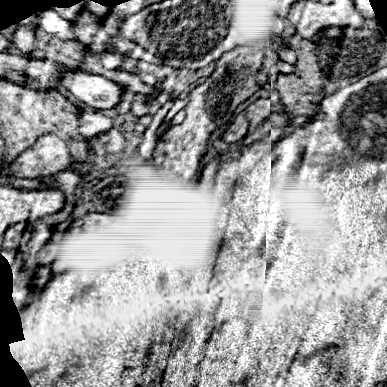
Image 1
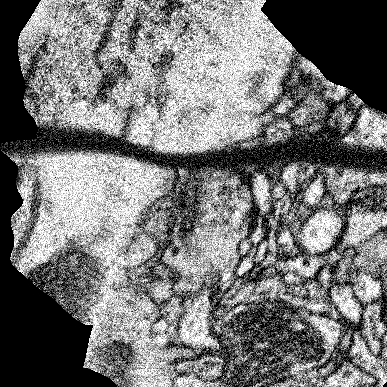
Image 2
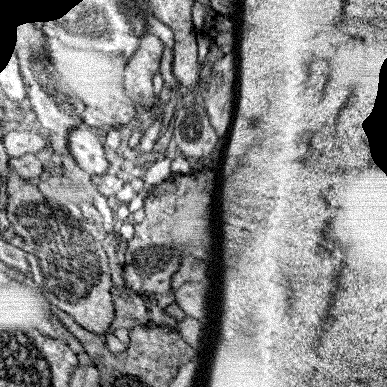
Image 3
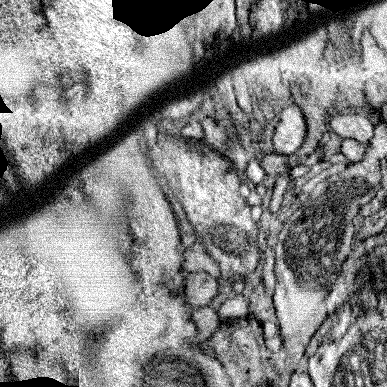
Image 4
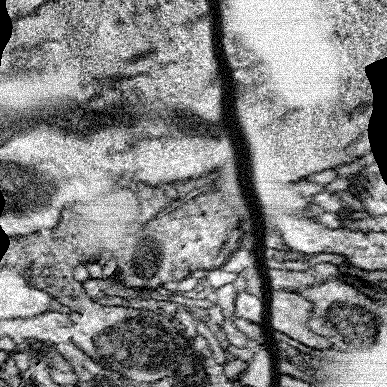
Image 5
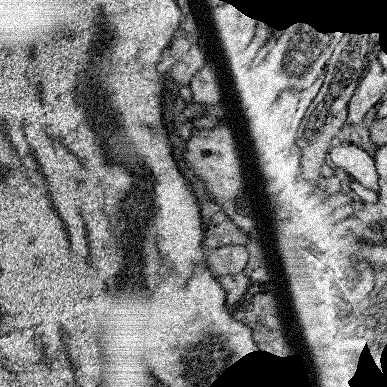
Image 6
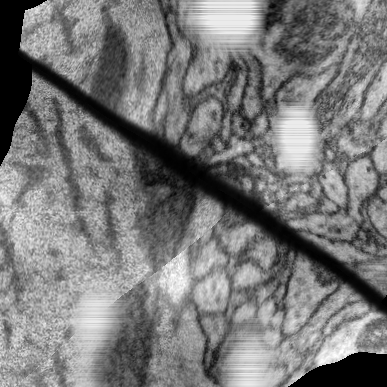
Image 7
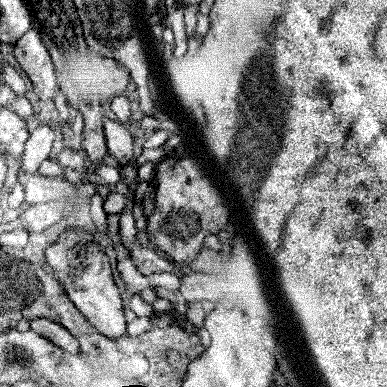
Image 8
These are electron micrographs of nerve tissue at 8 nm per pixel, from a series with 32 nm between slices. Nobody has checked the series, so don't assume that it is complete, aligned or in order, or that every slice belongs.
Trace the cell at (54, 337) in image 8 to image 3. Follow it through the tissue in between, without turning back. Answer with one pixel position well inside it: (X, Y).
(45, 323)

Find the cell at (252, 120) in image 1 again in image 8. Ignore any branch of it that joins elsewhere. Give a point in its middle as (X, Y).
(197, 287)

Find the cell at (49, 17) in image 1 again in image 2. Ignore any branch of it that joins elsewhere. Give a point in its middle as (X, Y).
(363, 287)

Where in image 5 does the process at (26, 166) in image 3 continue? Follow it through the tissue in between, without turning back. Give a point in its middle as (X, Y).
(234, 366)

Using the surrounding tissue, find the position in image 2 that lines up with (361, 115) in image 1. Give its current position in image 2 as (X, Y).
(89, 291)

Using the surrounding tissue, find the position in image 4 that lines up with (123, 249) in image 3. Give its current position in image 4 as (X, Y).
(262, 227)

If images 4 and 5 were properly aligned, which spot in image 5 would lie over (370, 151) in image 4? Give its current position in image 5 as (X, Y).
(238, 386)

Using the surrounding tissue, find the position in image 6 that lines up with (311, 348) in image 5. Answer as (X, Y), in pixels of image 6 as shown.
(328, 80)

